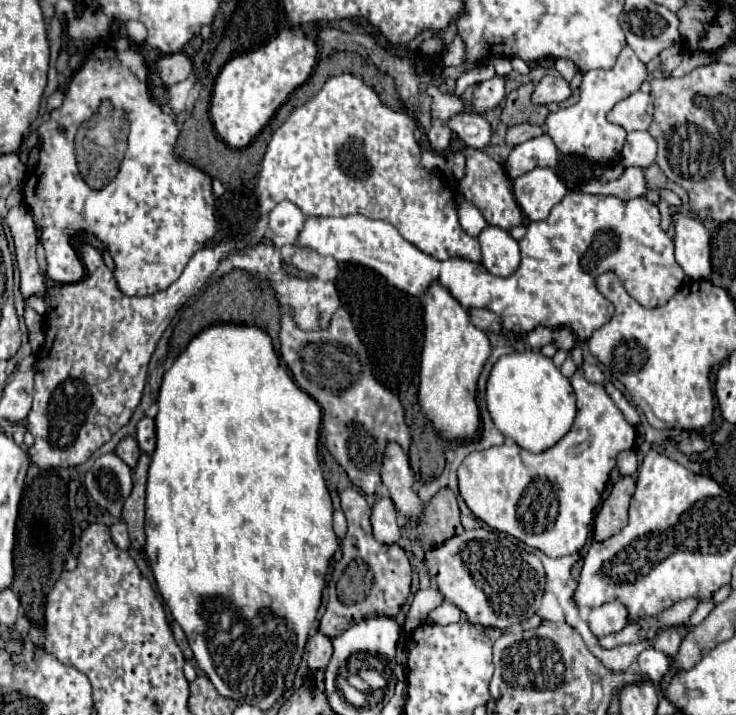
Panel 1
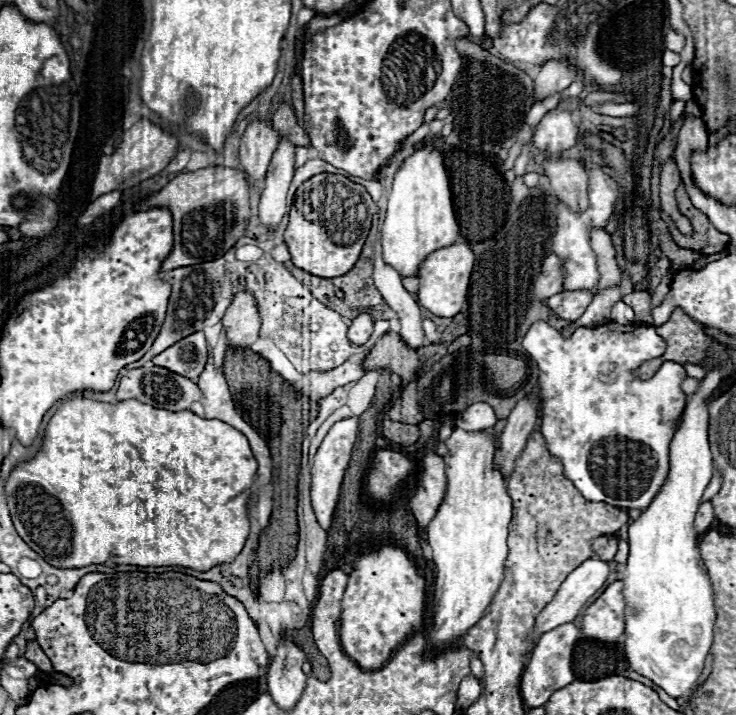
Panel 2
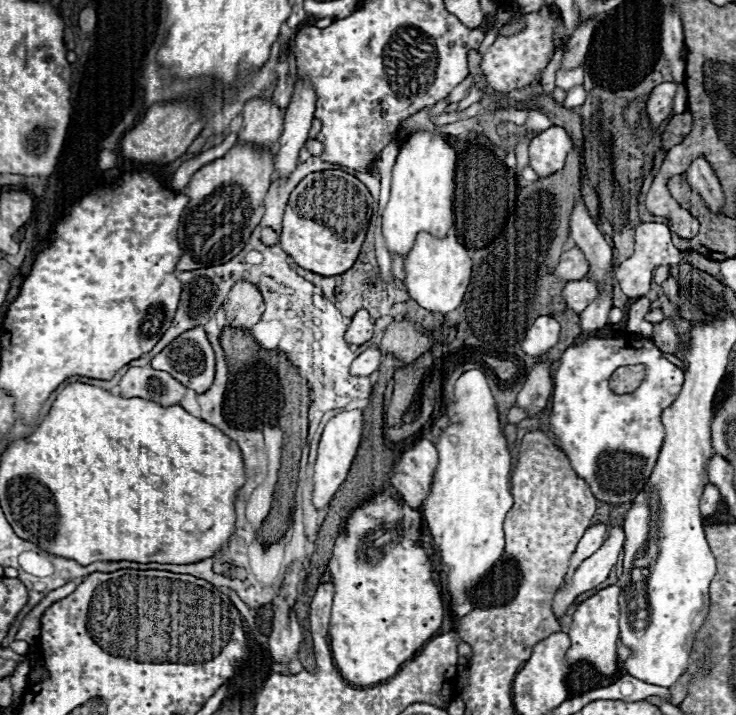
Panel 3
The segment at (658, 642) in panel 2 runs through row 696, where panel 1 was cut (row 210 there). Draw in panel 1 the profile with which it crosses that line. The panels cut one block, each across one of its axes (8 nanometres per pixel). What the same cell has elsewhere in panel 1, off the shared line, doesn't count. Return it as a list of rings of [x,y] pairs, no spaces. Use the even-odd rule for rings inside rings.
[[[674,210],[674,224],[676,224],[676,262],[682,266],[684,274],[692,280],[710,278],[712,264],[710,264],[710,234],[702,222],[690,218],[688,214]]]

